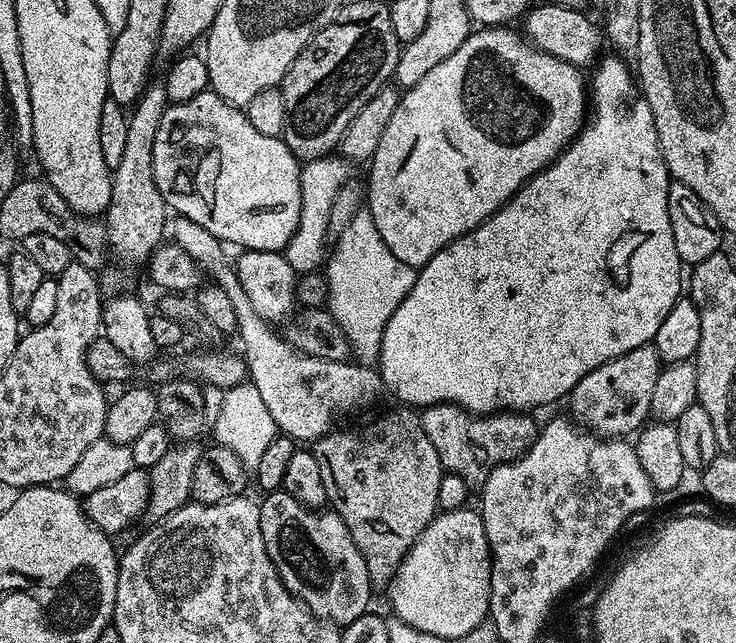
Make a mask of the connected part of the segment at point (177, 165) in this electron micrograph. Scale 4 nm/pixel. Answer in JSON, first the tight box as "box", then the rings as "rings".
{"box":[154,90,302,252],"rings":[[[205,90],[202,94],[181,104],[169,103],[167,110],[162,114],[162,122],[158,122],[158,134],[154,134],[154,180],[158,182],[158,190],[162,194],[165,205],[176,216],[184,216],[190,222],[196,222],[217,239],[223,241],[225,245],[237,244],[237,249],[240,250],[253,248],[254,250],[278,252],[288,245],[294,230],[298,230],[298,222],[302,214],[301,167],[301,161],[297,160],[281,137],[261,134],[259,130],[254,130],[247,111],[241,110],[235,104],[227,104],[217,92],[211,90]]]}

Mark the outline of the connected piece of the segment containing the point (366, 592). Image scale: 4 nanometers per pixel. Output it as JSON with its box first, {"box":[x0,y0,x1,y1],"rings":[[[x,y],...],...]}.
{"box":[259,490,374,626],"rings":[[[288,490],[272,491],[263,498],[265,500],[259,501],[262,542],[266,542],[266,554],[270,554],[270,562],[274,562],[286,590],[290,590],[292,596],[330,624],[347,626],[359,616],[365,615],[374,595],[372,579],[366,570],[366,562],[358,546],[354,546],[354,538],[350,538],[350,530],[344,525],[340,515],[331,510],[307,508]]]}

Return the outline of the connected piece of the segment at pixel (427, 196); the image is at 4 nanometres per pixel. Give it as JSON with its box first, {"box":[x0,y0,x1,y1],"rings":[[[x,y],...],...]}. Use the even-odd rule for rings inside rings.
{"box":[366,26,586,270],"rings":[[[484,26],[473,31],[446,58],[446,62],[438,62],[422,82],[407,89],[401,95],[398,106],[394,109],[394,115],[386,125],[385,132],[378,142],[378,150],[374,150],[372,159],[367,165],[368,184],[366,183],[366,210],[374,218],[374,226],[378,226],[378,234],[382,234],[382,242],[390,246],[390,254],[406,266],[419,270],[424,264],[438,254],[438,250],[451,246],[460,236],[474,230],[483,220],[489,220],[494,213],[507,202],[516,191],[521,188],[531,176],[538,175],[547,164],[552,163],[573,140],[580,134],[581,128],[586,123],[586,76],[577,65],[566,62],[562,58],[544,52],[529,42],[519,31],[511,32],[508,26]]]}

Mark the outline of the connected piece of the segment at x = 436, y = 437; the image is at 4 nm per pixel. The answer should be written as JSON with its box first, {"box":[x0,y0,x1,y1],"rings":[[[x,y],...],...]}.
{"box":[419,404,538,489],"rings":[[[429,404],[419,413],[426,438],[438,450],[445,473],[454,472],[465,480],[469,489],[479,489],[499,464],[516,460],[536,441],[538,423],[535,415],[524,410],[505,410],[491,414],[467,412],[456,404]]]}

